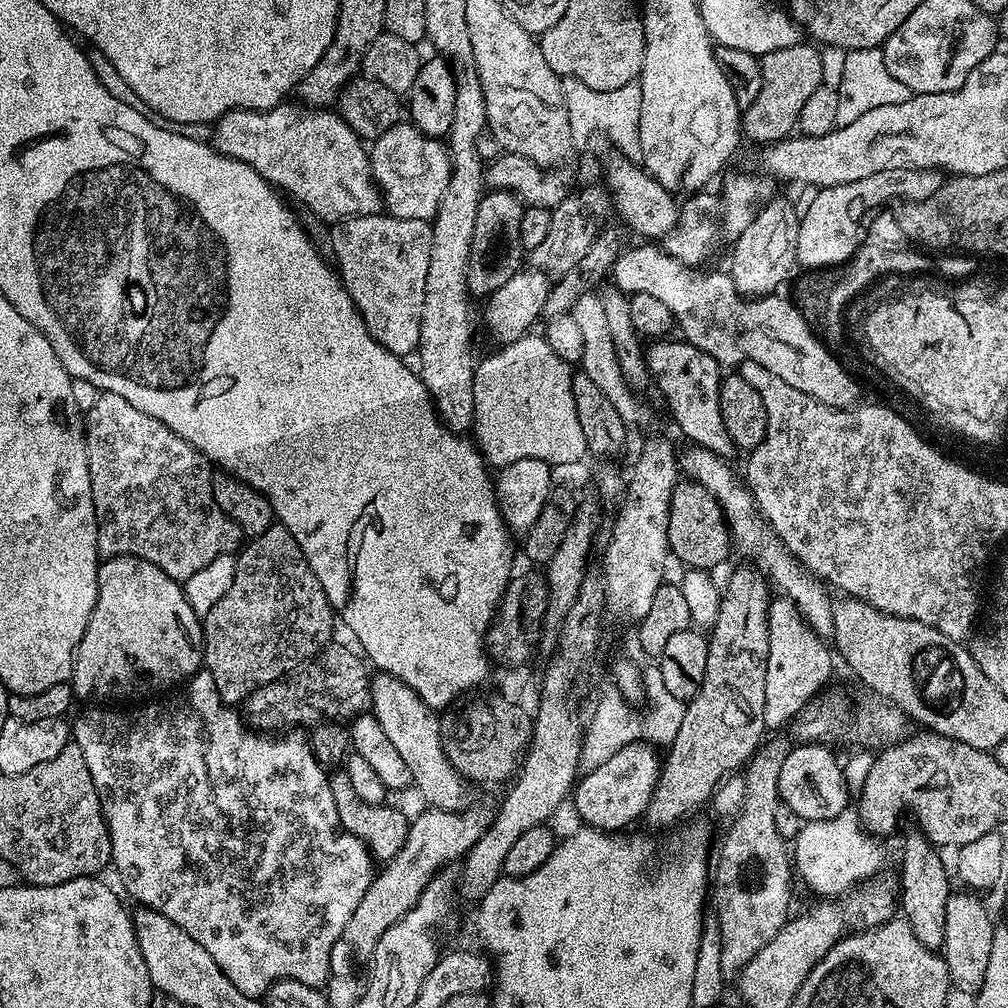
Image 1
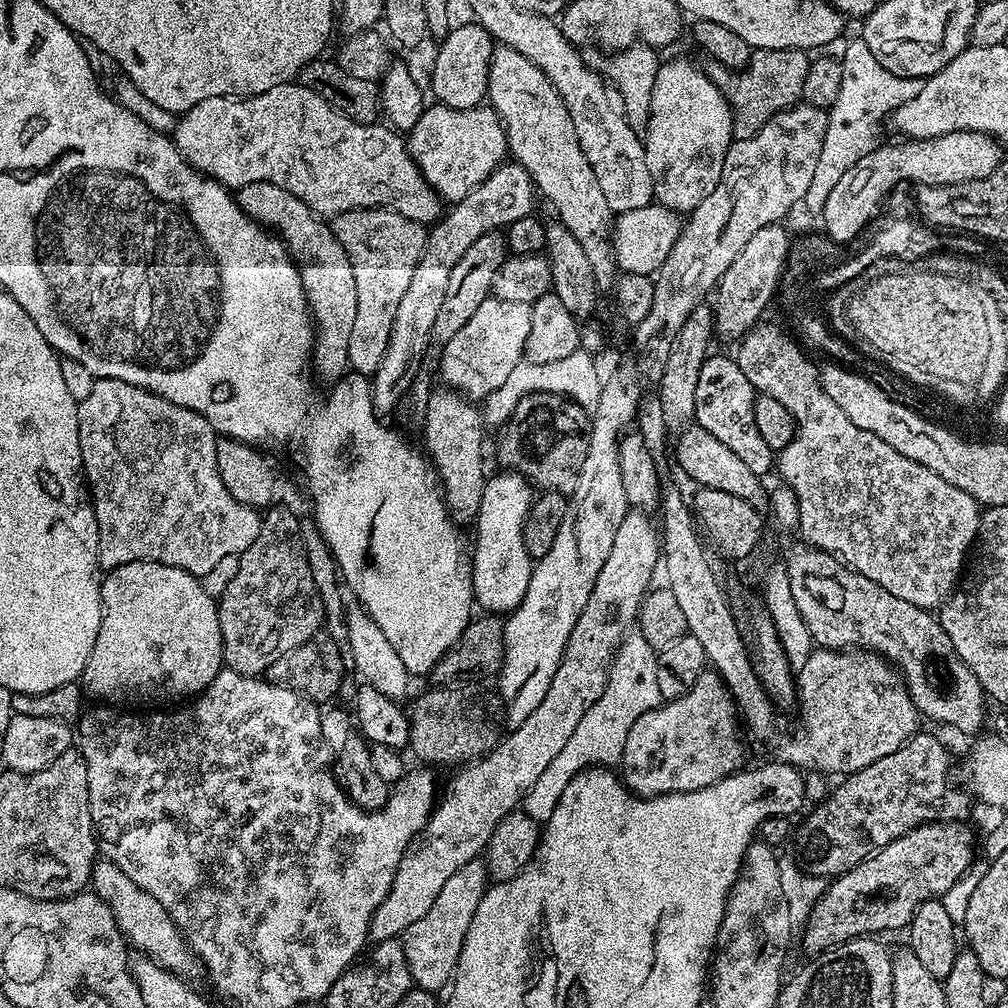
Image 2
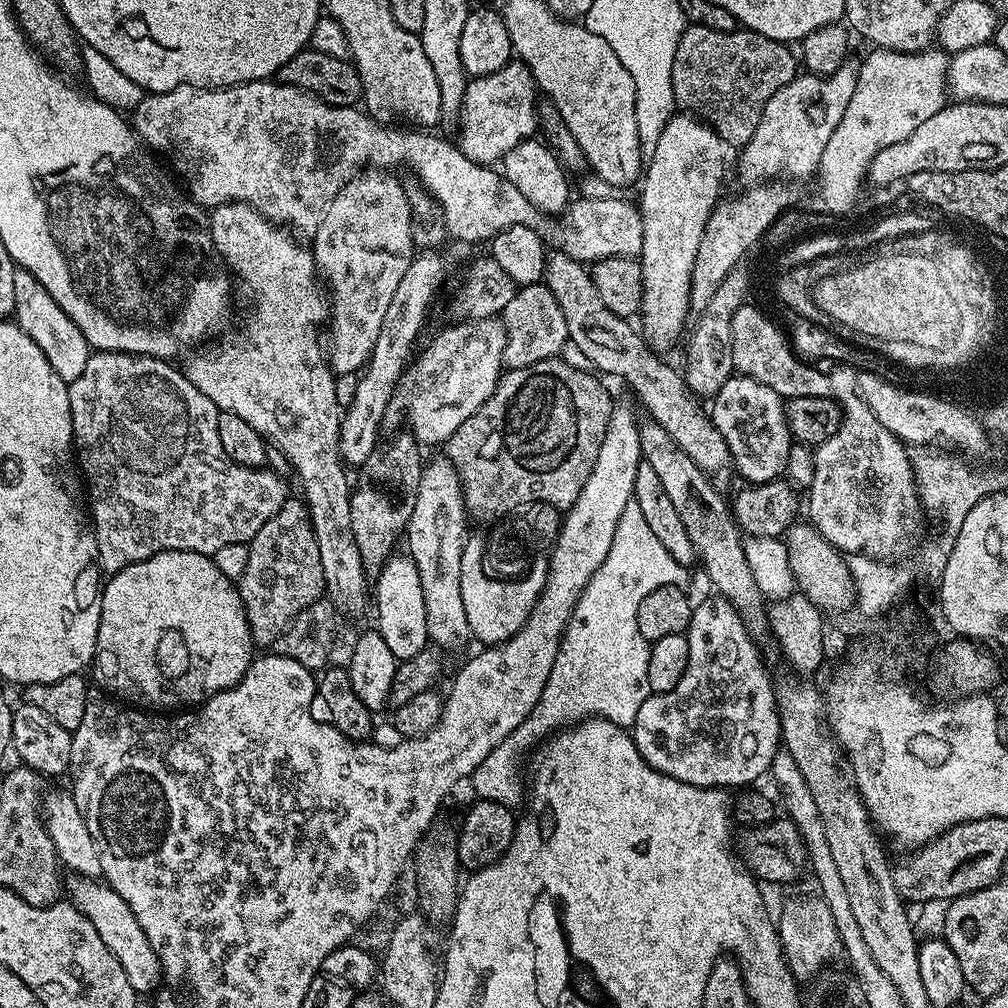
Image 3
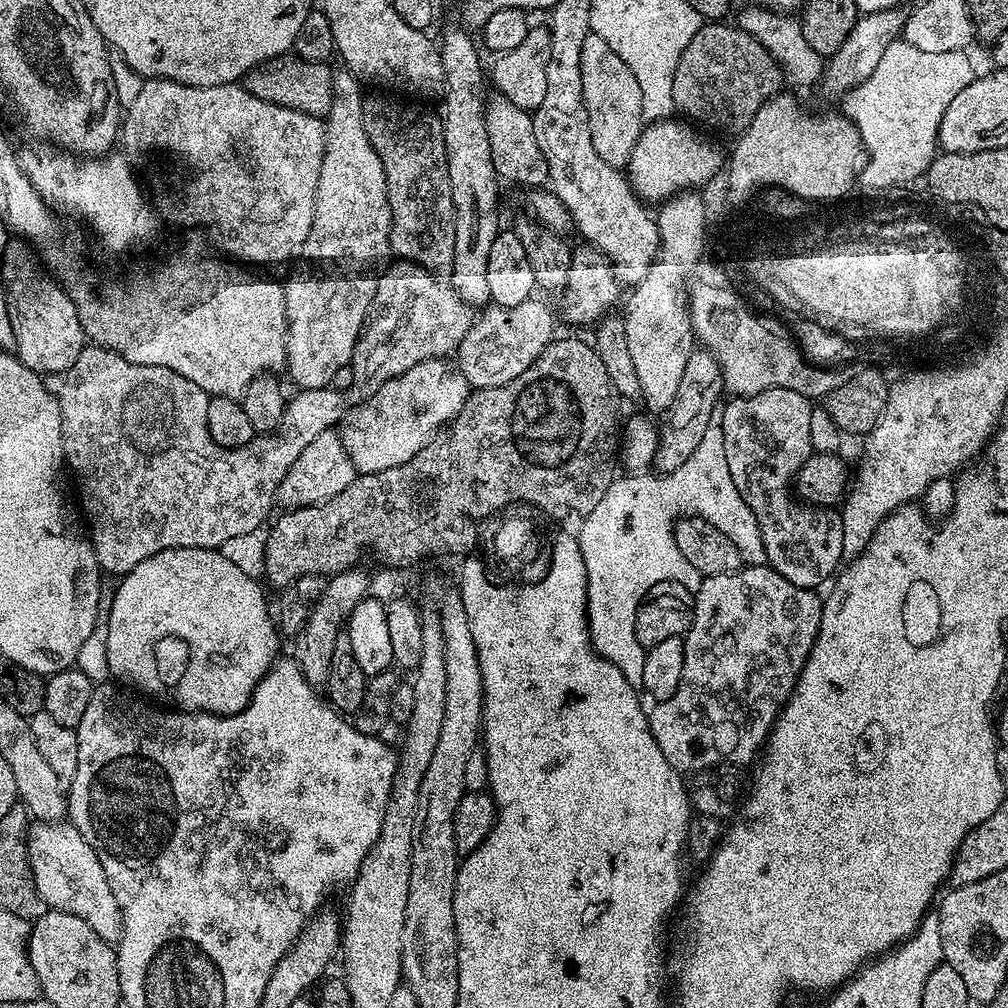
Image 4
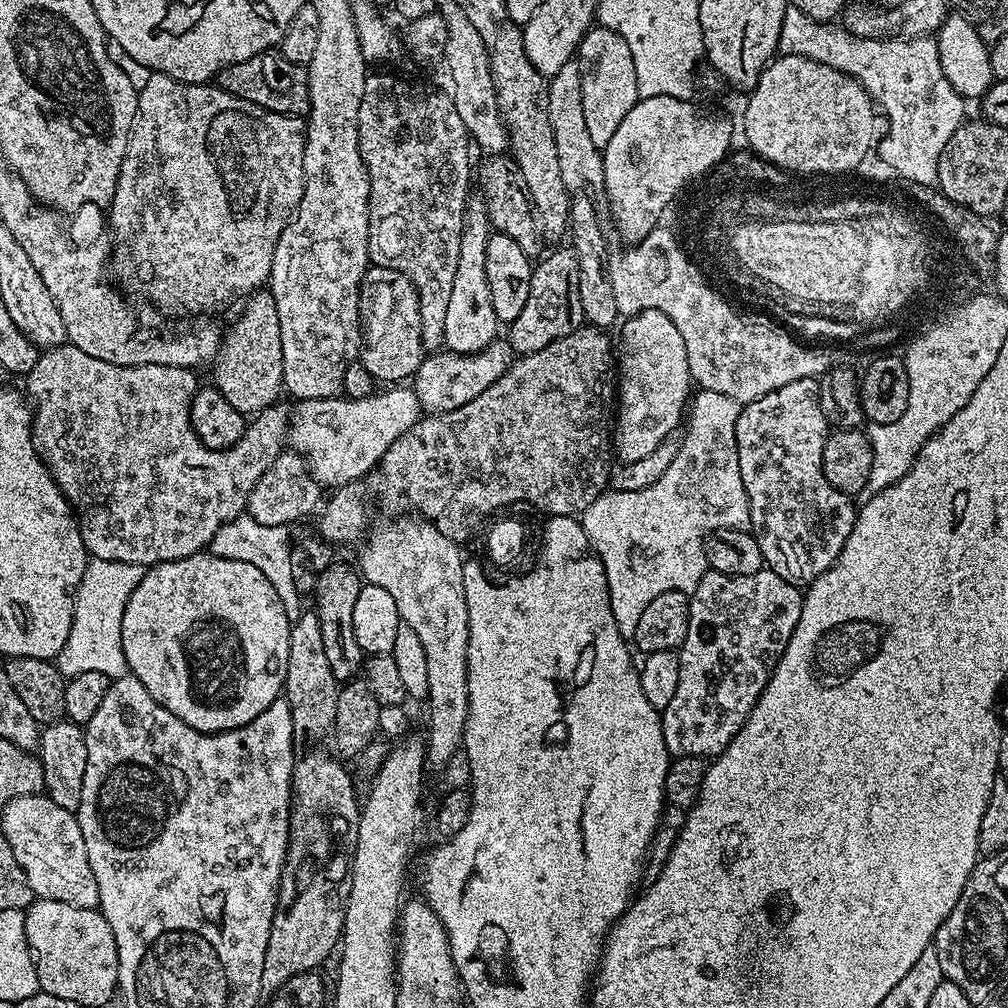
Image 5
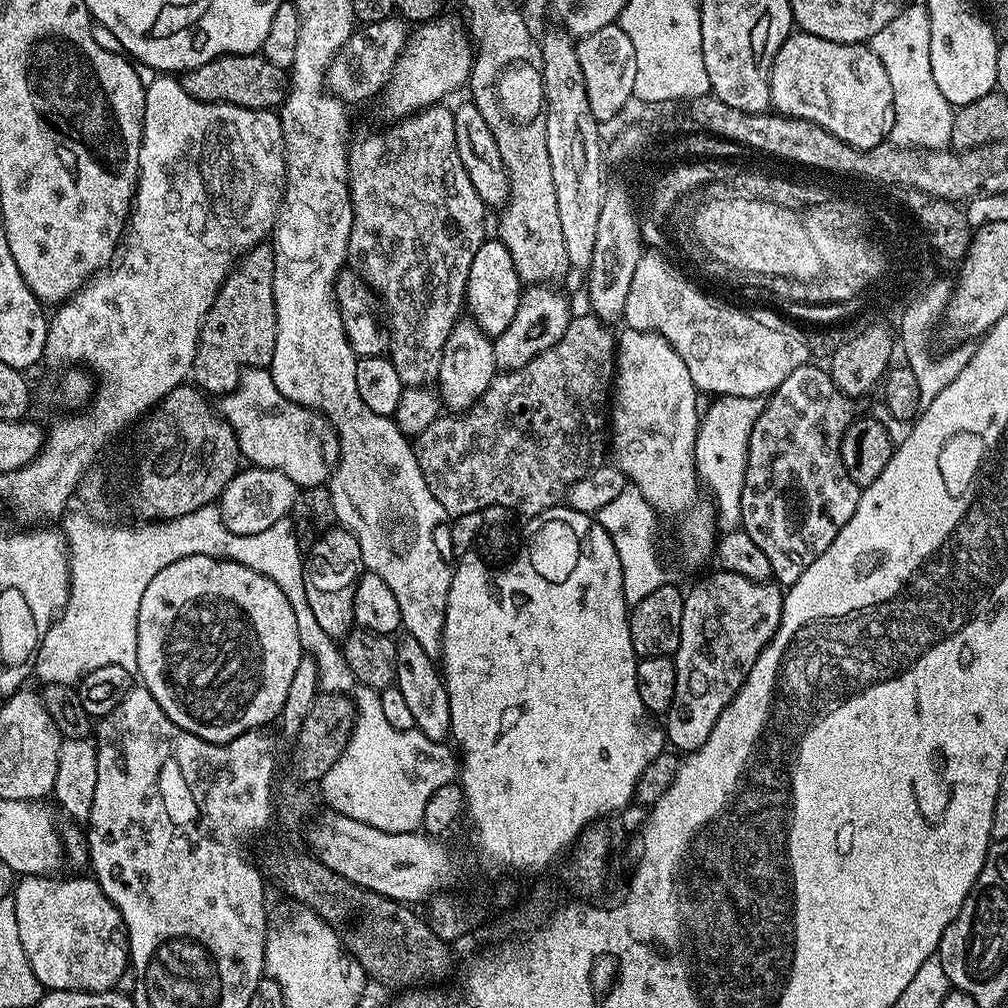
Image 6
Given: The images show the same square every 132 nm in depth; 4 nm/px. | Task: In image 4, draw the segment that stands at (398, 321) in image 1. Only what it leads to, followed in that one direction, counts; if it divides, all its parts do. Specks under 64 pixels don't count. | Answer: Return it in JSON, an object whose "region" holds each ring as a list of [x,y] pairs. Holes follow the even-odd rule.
{"region":[[[347,70],[337,71],[332,77],[332,101],[330,110],[324,120],[324,133],[326,134],[326,146],[322,154],[322,170],[318,174],[318,190],[314,198],[314,222],[310,226],[310,234],[306,242],[301,246],[298,259],[295,261],[292,273],[288,280],[283,281],[284,297],[286,298],[286,318],[288,319],[288,363],[286,372],[292,375],[292,380],[300,390],[309,388],[327,388],[334,374],[343,367],[351,365],[358,352],[358,341],[366,328],[366,321],[374,308],[376,298],[376,287],[378,286],[378,277],[385,267],[386,261],[390,256],[388,243],[390,242],[390,226],[392,225],[392,215],[390,214],[390,202],[388,201],[388,187],[386,186],[386,170],[382,166],[382,158],[374,154],[370,146],[370,138],[366,138],[366,126],[364,125],[364,101],[365,97],[360,96],[361,81],[353,76]]]}

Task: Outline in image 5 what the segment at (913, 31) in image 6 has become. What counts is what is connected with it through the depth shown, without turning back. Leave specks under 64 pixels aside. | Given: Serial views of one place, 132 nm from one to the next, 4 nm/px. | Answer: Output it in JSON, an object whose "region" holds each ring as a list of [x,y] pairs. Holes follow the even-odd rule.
{"region":[[[788,7],[782,18],[779,51],[785,56],[810,58],[834,70],[853,76],[878,105],[888,121],[888,131],[878,145],[878,153],[888,168],[897,172],[900,180],[926,180],[935,185],[938,178],[938,158],[950,142],[954,130],[965,123],[965,97],[959,96],[942,74],[942,62],[935,39],[885,38],[867,40],[851,36],[847,28],[832,22],[811,20],[802,10]]]}

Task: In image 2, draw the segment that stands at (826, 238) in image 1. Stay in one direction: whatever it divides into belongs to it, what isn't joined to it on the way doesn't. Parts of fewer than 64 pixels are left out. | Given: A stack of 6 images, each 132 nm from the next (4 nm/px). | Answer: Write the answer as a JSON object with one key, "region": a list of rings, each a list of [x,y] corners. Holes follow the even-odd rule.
{"region":[[[951,132],[925,140],[908,138],[900,143],[904,144],[881,143],[870,154],[858,158],[858,162],[854,162],[854,166],[842,174],[834,190],[830,190],[830,198],[826,198],[822,213],[823,231],[835,244],[851,245],[881,211],[880,203],[903,180],[909,180],[912,186],[961,184],[994,174],[1002,159],[1000,141],[981,132]]]}

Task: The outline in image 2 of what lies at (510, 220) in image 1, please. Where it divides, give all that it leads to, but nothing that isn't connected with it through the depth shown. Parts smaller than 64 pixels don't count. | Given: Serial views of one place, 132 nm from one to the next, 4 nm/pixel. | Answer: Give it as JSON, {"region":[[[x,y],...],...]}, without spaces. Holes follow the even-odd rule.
{"region":[[[497,230],[482,234],[482,238],[477,238],[467,248],[466,254],[458,258],[458,266],[454,266],[453,272],[450,273],[450,282],[446,285],[446,298],[442,298],[438,318],[434,318],[432,343],[428,345],[428,352],[419,370],[416,371],[414,382],[408,387],[408,391],[404,393],[404,399],[398,405],[398,417],[400,416],[402,423],[423,425],[428,399],[434,391],[432,379],[434,381],[437,379],[438,361],[444,344],[450,342],[450,338],[454,338],[454,334],[458,334],[458,330],[462,330],[462,326],[470,322],[470,318],[474,318],[474,310],[478,310],[478,306],[482,306],[482,302],[486,302],[492,295],[494,274],[498,274],[498,266],[502,266],[502,262],[508,259],[509,255],[505,233]]]}

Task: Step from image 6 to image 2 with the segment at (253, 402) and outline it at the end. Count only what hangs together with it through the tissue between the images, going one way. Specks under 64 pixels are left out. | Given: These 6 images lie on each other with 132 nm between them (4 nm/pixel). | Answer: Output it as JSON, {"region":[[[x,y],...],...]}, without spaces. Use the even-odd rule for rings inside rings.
{"region":[[[491,295],[478,310],[474,318],[446,342],[438,361],[438,376],[447,387],[457,391],[461,396],[473,401],[483,401],[506,377],[514,371],[514,366],[524,359],[526,338],[530,336],[530,318],[532,305],[526,302],[506,302]]]}

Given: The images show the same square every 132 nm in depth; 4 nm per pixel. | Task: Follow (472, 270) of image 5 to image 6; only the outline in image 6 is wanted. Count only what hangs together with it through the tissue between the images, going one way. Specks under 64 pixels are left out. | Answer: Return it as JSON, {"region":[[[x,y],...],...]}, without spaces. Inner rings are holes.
{"region":[[[461,318],[450,330],[446,346],[442,350],[442,366],[438,381],[438,395],[443,407],[452,414],[463,414],[475,406],[478,398],[486,394],[490,382],[498,374],[494,362],[493,337],[485,334],[475,320]]]}

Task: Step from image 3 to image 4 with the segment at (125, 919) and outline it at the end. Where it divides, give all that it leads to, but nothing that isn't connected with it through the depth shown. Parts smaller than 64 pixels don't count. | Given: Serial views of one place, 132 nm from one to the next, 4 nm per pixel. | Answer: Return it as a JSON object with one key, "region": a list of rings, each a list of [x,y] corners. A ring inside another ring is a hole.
{"region":[[[71,822],[33,823],[28,829],[28,857],[38,894],[42,894],[49,909],[82,918],[107,944],[119,941],[124,927],[118,898],[114,898],[114,890],[106,882],[106,870],[102,870],[98,854]]]}

